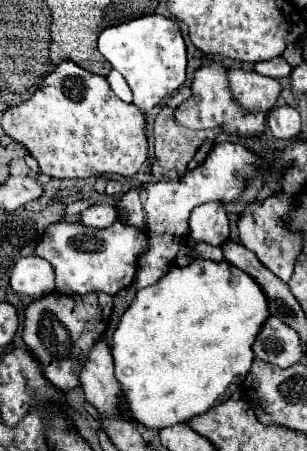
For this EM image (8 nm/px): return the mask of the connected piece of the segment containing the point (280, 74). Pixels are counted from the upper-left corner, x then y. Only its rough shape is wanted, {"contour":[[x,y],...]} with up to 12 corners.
{"contour":[[277,56],[257,62],[255,70],[263,76],[280,79],[289,76],[291,64]]}

